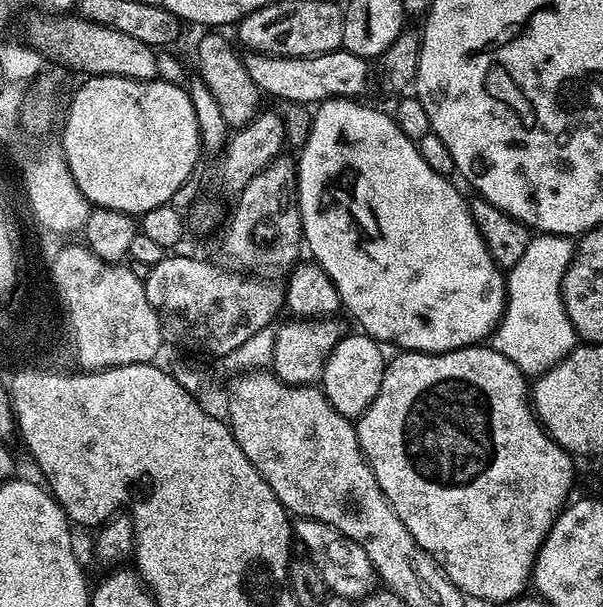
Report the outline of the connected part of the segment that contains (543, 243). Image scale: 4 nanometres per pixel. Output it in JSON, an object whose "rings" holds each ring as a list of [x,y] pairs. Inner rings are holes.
{"rings":[[[545,234],[533,237],[522,260],[506,274],[506,301],[504,315],[490,335],[492,349],[502,352],[528,376],[546,373],[578,345],[576,329],[564,307],[560,286],[572,262],[574,242],[563,234]]]}

